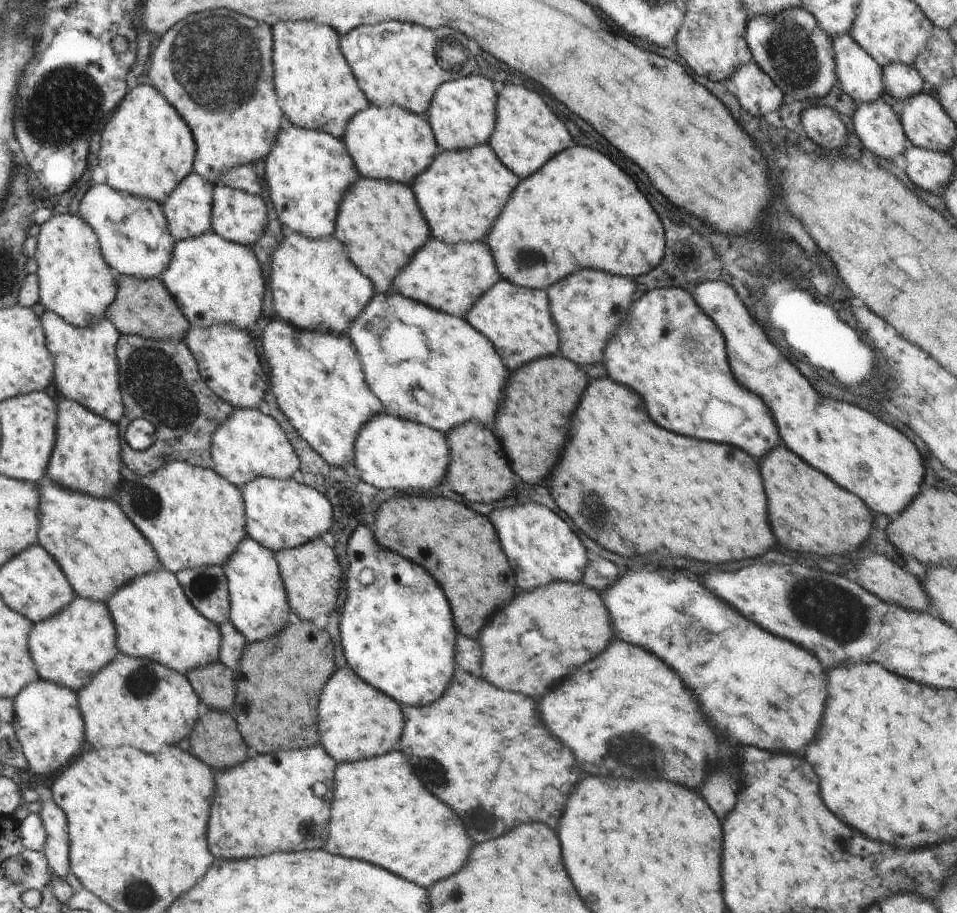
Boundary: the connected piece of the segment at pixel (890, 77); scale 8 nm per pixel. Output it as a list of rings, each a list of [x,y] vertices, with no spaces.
[[[894,63],[882,68],[885,92],[898,100],[898,103],[928,90],[919,72],[912,65]]]

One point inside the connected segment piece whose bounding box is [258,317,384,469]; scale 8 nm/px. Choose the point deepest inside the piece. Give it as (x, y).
(317, 378)

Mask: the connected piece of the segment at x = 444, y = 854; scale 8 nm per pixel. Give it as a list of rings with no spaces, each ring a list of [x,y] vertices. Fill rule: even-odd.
[[[390,752],[386,756],[351,763],[337,763],[334,784],[329,820],[330,836],[324,844],[324,850],[328,850],[330,854],[366,860],[425,889],[464,868],[474,846],[472,838],[468,836],[460,816],[424,788],[424,784],[412,770],[412,764],[404,758],[402,752]]]

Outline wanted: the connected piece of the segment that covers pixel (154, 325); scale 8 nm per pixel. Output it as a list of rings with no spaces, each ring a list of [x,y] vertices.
[[[114,273],[118,284],[117,298],[108,310],[107,319],[123,335],[138,335],[147,339],[184,341],[191,324],[172,298],[160,278],[137,279]]]

